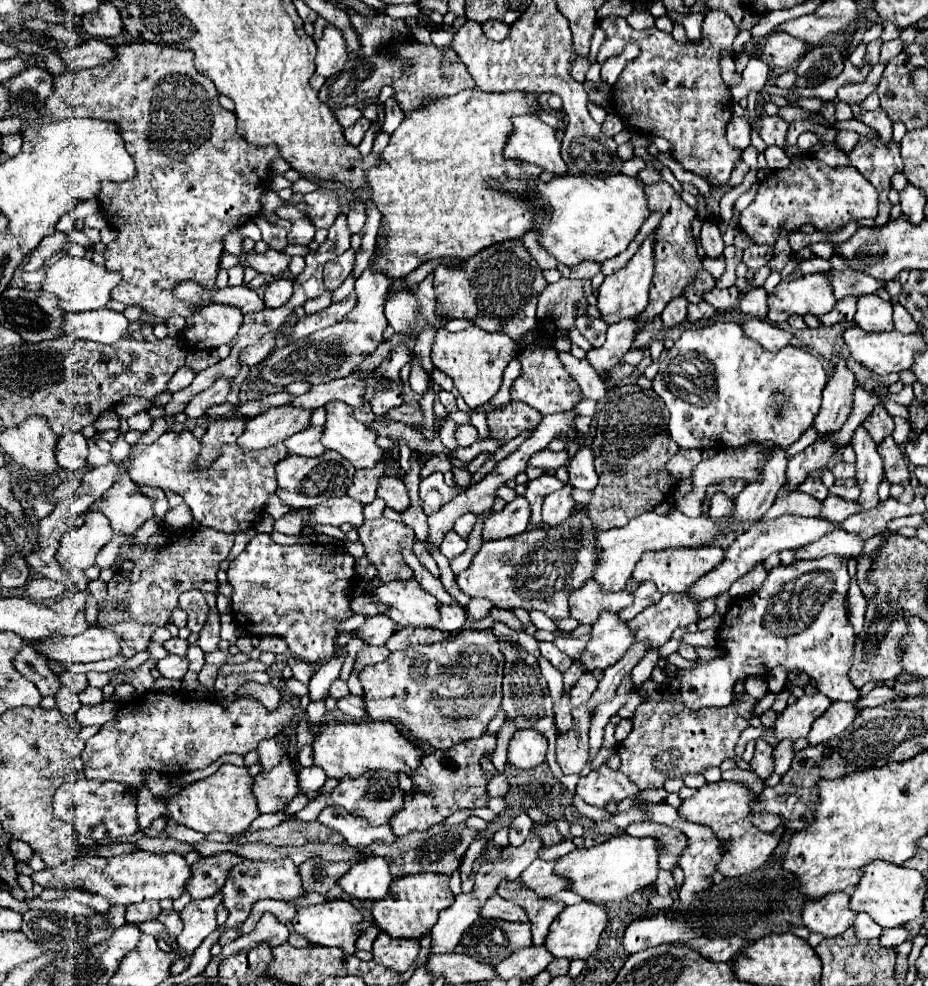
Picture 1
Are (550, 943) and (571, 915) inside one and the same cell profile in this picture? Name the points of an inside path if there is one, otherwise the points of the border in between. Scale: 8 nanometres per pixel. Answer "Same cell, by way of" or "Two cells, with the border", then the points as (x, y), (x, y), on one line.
Same cell, by way of (564, 934)

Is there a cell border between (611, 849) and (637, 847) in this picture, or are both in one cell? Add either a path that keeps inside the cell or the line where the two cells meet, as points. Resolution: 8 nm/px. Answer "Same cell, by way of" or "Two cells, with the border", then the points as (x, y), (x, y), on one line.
Same cell, by way of (624, 849)

